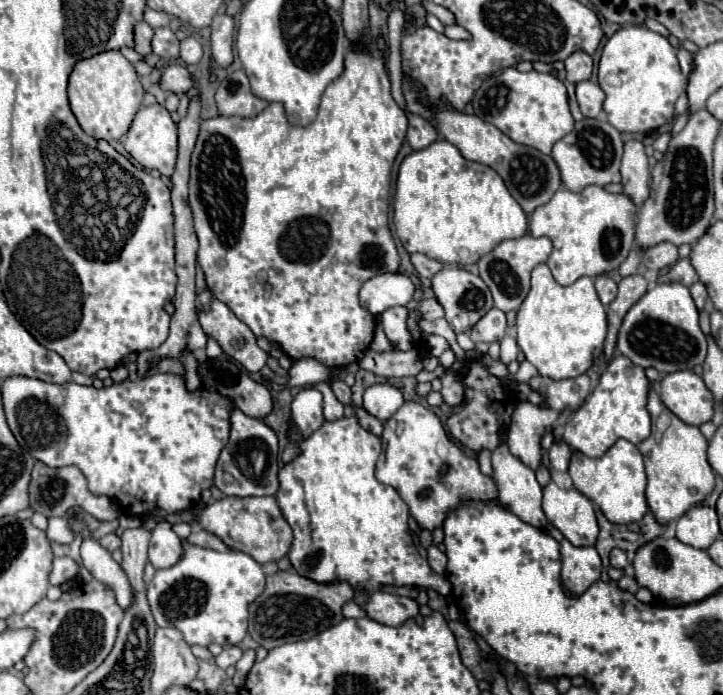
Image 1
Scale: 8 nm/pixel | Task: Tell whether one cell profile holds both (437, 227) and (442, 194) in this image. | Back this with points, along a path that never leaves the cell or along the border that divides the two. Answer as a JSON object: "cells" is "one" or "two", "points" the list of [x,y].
{"cells":"one","points":[[443,214]]}

